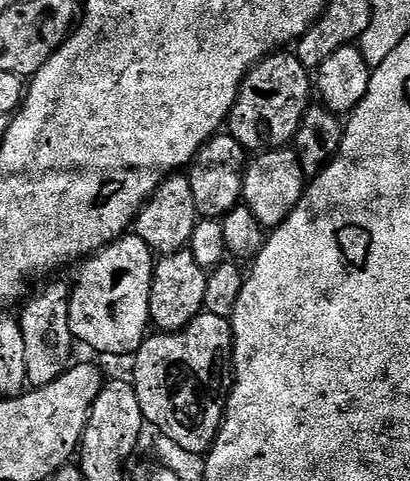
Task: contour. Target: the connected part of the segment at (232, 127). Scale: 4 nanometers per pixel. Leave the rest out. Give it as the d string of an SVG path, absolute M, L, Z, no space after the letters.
M275 52L247 72L228 119L228 132L247 152L289 147L312 105L310 94L312 98L312 74L300 64L297 53Z

